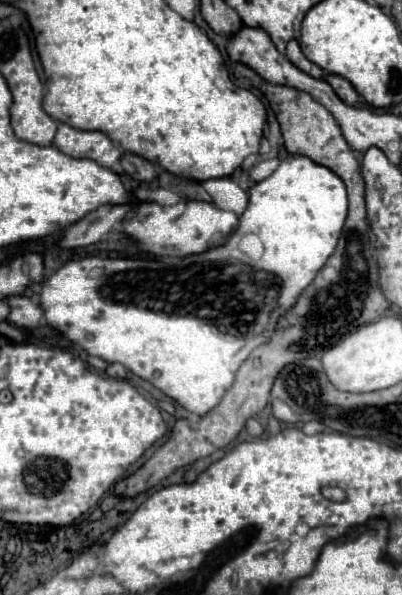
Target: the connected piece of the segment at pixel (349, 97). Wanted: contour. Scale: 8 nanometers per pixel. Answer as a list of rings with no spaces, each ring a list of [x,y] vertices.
[[[329,74],[325,80],[333,86],[335,94],[337,94],[345,104],[351,104],[351,106],[353,106],[353,104],[357,102],[359,94],[355,92],[355,88],[351,86],[349,80],[345,80],[345,78],[341,78],[341,76],[333,76],[333,74]]]

